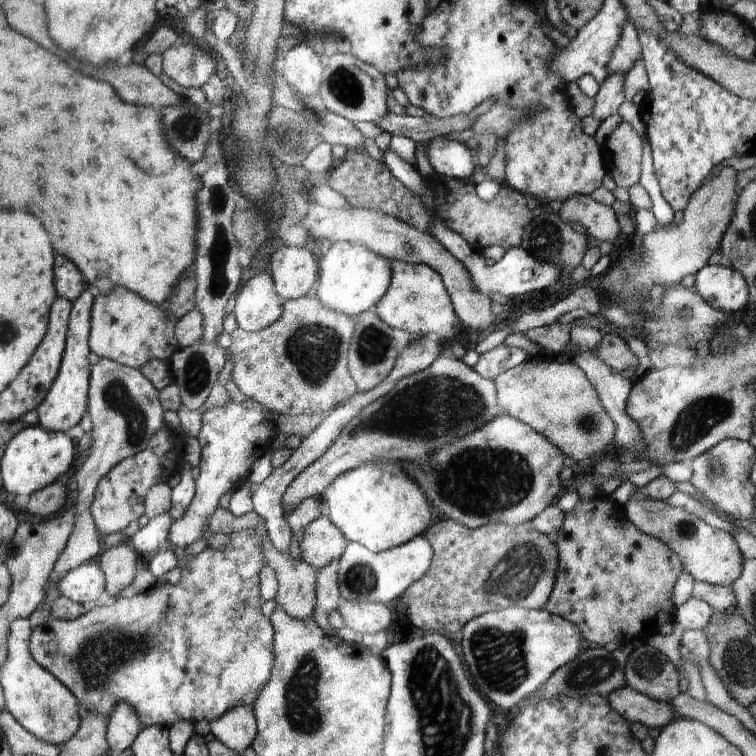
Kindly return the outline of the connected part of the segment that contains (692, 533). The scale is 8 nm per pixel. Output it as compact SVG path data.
M631 499L625 505L630 522L641 533L664 541L679 557L683 570L687 570L695 581L711 585L732 586L742 572L744 556L738 549L736 539L725 530L714 528L687 510L670 506L665 501Z

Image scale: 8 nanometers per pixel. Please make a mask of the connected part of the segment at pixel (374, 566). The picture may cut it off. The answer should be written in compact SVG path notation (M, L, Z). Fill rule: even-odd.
M418 535L391 549L372 552L356 541L349 541L339 558L337 583L342 599L356 602L388 604L426 574L431 565L433 548L424 535Z

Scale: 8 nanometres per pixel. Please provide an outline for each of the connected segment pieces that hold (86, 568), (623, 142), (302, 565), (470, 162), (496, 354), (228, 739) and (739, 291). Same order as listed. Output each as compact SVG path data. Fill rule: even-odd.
M82 563L70 569L57 582L57 591L60 595L80 604L98 600L104 590L105 574L98 563Z
M622 124L599 146L606 172L617 186L630 188L639 182L643 159L643 140L633 126Z
M269 538L261 546L267 565L277 578L275 602L294 618L312 617L317 601L317 570L305 560L293 558L289 551L279 551Z
M444 136L432 139L426 146L430 164L438 176L464 181L479 169L476 153L464 143L451 141Z
M502 344L479 355L479 360L473 369L484 378L494 380L505 370L522 364L530 356L518 347L508 347Z
M236 705L227 710L211 723L211 733L229 749L242 753L258 734L253 705Z
M704 265L695 276L695 290L712 308L732 314L748 302L748 287L741 272L726 265Z

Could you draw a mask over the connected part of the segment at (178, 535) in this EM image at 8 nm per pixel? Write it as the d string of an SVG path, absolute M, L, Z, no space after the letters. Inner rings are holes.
M232 379L225 384L225 388L229 392L230 402L223 407L213 406L202 413L202 426L197 436L201 446L200 475L195 480L196 492L190 506L170 527L167 542L172 549L186 549L195 544L219 507L220 498L248 480L252 464L269 452L274 441L275 425L267 424L266 420L272 418L272 412L242 405L248 398L239 391Z

